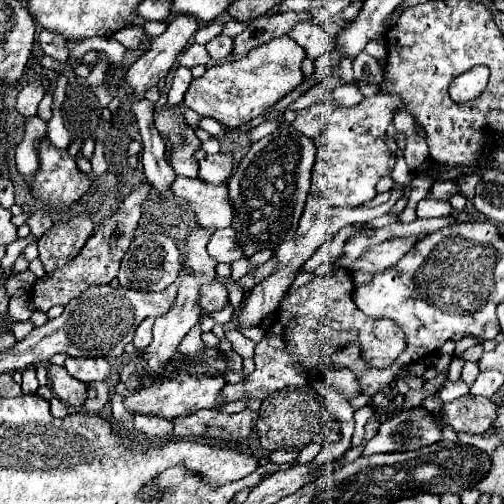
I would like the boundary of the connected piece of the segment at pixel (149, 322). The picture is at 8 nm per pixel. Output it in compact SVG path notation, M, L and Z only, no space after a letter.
M145 318L139 324L139 328L135 332L135 338L133 338L133 344L135 344L137 350L147 348L147 344L151 344L151 328L153 328L153 318Z

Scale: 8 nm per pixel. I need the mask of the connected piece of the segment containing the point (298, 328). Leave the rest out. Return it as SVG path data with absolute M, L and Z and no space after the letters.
M335 270L327 276L315 276L309 284L305 284L297 290L289 290L281 302L281 306L275 314L275 320L269 326L267 334L255 346L253 374L249 374L239 384L227 384L223 388L223 396L227 396L227 402L265 400L269 394L273 394L277 390L311 386L317 378L319 378L319 382L323 382L325 388L343 394L345 400L359 396L359 380L355 380L355 374L347 372L347 368L335 368L335 370L331 368L331 360L327 360L327 356L331 356L331 348L343 348L343 344L349 344L349 340L359 340L363 346L363 360L365 362L369 362L373 366L389 366L405 350L405 336L395 322L389 319L373 320L373 318L365 316L363 312L359 312L359 308L355 308L355 302L353 302L353 288L355 288L355 284L353 284L351 272Z

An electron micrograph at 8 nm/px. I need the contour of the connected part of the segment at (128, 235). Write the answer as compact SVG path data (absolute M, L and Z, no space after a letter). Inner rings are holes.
M141 182L135 190L131 190L129 198L123 200L121 208L107 220L103 220L101 228L87 240L87 244L83 246L81 254L71 260L65 268L55 270L47 280L37 280L33 284L33 302L39 310L47 312L51 306L65 306L71 298L79 296L81 292L85 292L89 286L93 284L109 284L113 278L117 278L119 272L119 262L125 256L131 240L133 240L133 232L137 228L137 222L141 218L141 204L145 202L145 198L149 196L151 186L147 182Z

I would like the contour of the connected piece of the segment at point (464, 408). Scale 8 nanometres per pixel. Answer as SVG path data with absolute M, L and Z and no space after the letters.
M465 394L445 404L443 412L447 414L447 424L451 424L455 430L467 434L481 434L493 428L497 406L489 398Z

